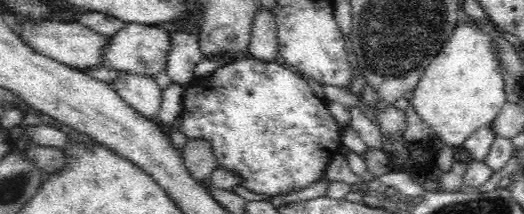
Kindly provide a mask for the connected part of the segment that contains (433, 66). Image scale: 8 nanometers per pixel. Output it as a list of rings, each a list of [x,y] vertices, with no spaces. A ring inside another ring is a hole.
[[[461,18],[456,22],[453,34],[444,44],[442,51],[428,64],[417,87],[412,91],[412,108],[430,126],[430,140],[435,134],[443,142],[442,149],[434,150],[434,166],[443,174],[457,161],[452,150],[462,146],[473,132],[491,124],[507,103],[497,52],[494,41],[486,32]]]

